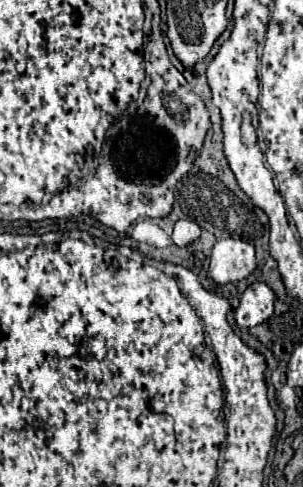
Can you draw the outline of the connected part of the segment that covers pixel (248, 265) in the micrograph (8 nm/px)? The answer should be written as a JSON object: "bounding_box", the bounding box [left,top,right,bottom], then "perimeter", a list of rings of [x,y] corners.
{"bounding_box":[208,240,256,284],"perimeter":[[[218,240],[210,254],[208,274],[218,284],[240,282],[248,278],[256,268],[254,246],[244,240]]]}

